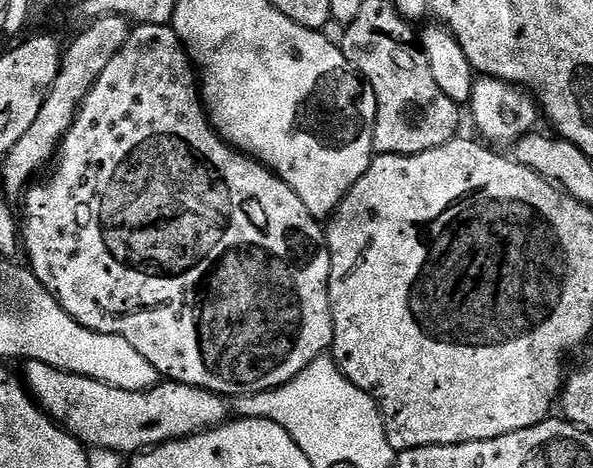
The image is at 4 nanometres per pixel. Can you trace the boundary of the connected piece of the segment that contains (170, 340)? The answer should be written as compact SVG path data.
M135 25L132 28L129 39L125 39L125 47L113 55L105 71L101 71L101 79L97 79L80 106L73 127L59 145L54 169L55 174L45 185L34 184L25 194L23 215L21 211L21 249L25 257L27 253L26 264L31 274L48 293L54 293L60 307L81 323L81 327L125 339L125 343L141 351L141 355L145 355L145 359L149 359L149 363L153 363L156 371L168 381L207 389L227 399L281 387L289 383L289 379L301 375L313 359L330 350L333 339L333 315L329 303L331 256L324 226L267 166L238 149L232 149L216 133L203 108L197 70L171 25Z

